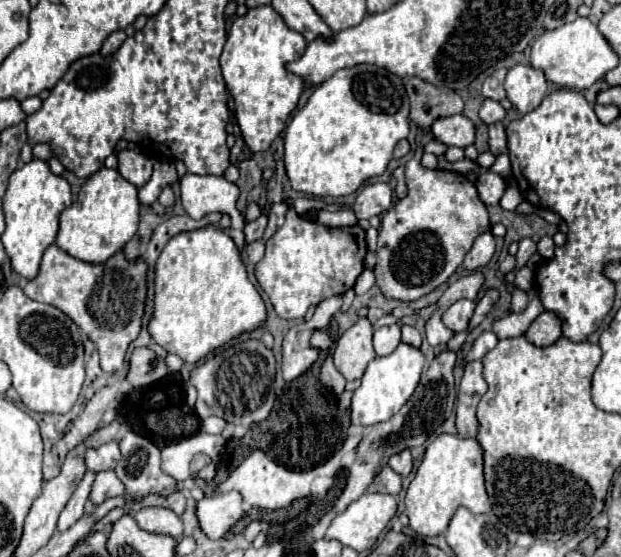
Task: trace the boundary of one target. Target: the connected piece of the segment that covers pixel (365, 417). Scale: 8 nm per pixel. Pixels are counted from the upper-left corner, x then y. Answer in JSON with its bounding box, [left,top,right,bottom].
[350,343,424,425]

